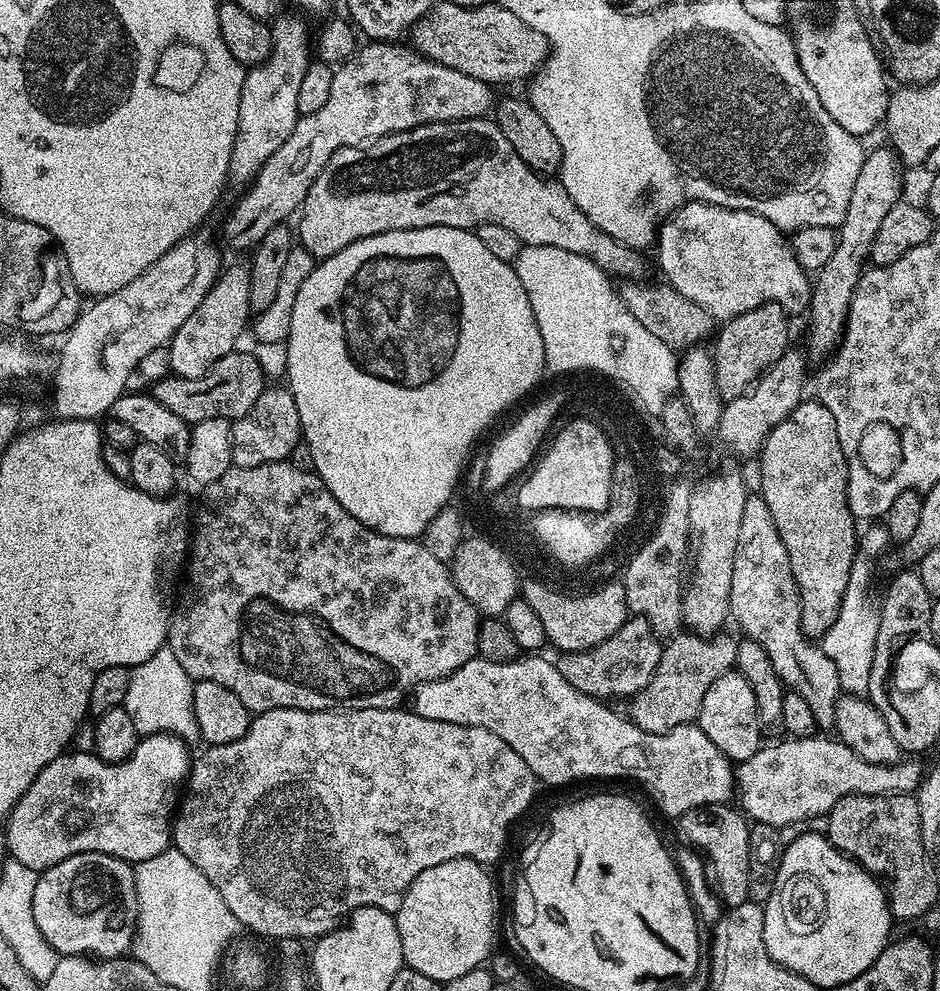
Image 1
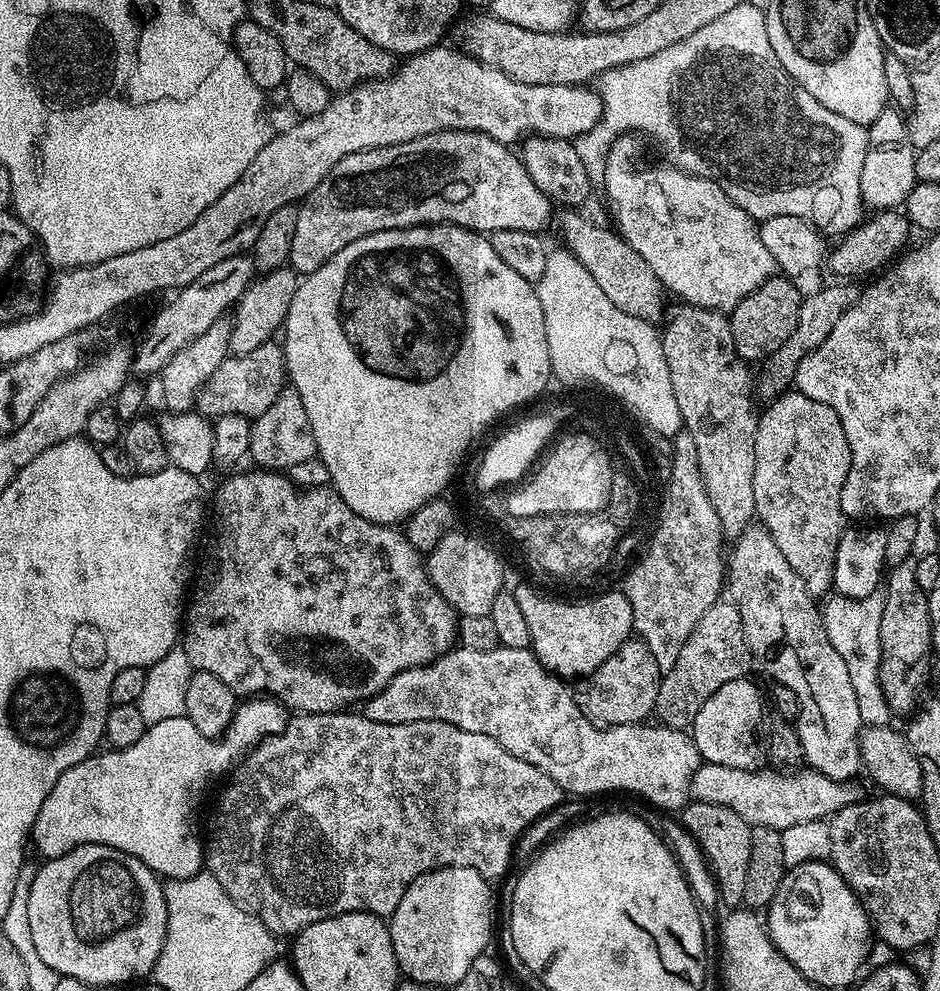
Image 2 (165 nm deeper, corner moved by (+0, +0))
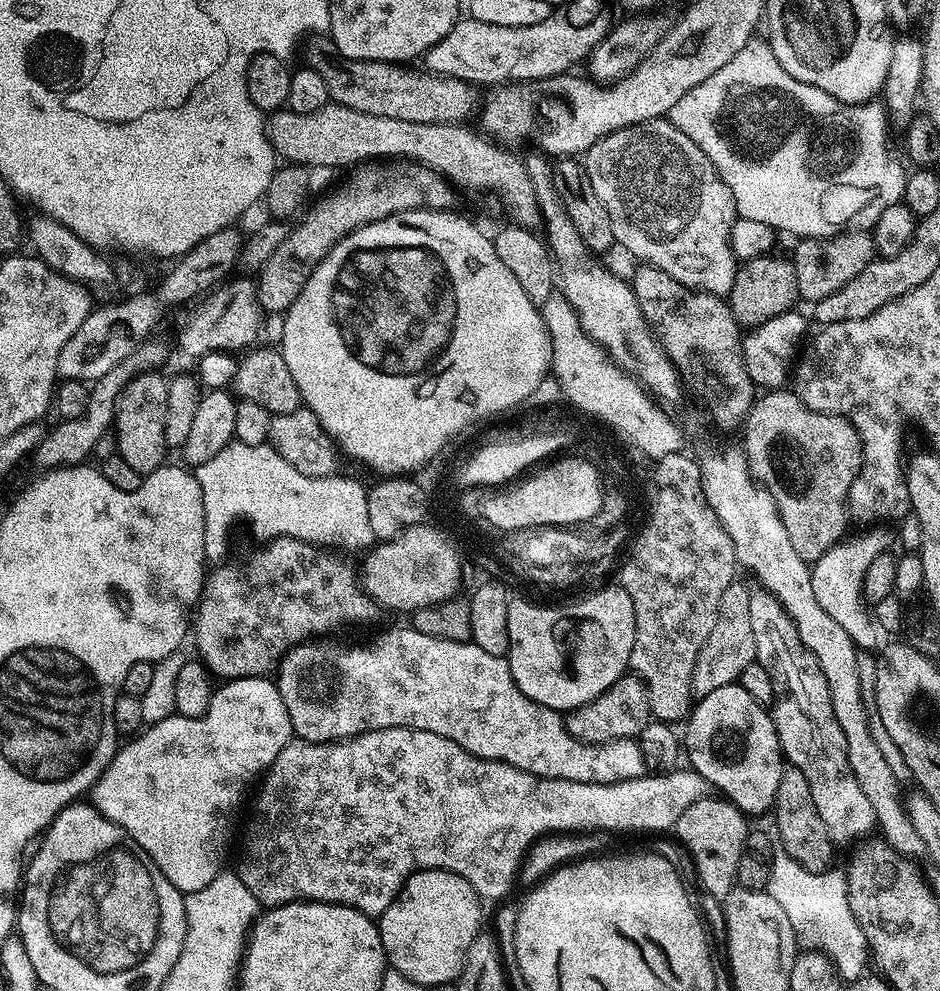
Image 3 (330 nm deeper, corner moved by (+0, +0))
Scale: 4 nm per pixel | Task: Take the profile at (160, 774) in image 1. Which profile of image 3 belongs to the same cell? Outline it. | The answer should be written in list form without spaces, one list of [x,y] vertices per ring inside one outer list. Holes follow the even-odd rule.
[[[237,676],[221,684],[224,685],[213,691],[206,714],[198,718],[177,714],[147,725],[139,735],[129,739],[90,790],[95,808],[107,820],[126,829],[131,843],[156,863],[160,876],[185,894],[202,890],[202,886],[210,886],[218,878],[225,867],[224,855],[232,844],[236,815],[244,804],[248,787],[263,777],[294,736],[285,703],[271,679]]]

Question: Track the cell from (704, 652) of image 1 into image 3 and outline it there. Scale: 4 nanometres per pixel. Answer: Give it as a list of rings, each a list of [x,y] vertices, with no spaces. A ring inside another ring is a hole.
[[[740,583],[726,586],[718,606],[718,622],[714,622],[714,630],[710,630],[710,638],[706,638],[698,654],[692,679],[692,690],[697,697],[710,694],[710,690],[718,690],[718,686],[737,683],[743,671],[757,663],[754,629],[750,626],[750,588]]]

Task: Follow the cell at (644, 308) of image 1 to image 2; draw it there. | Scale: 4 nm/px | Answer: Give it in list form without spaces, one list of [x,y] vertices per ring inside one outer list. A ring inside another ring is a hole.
[[[576,210],[561,211],[560,236],[564,239],[567,251],[576,259],[576,262],[594,278],[594,282],[618,306],[618,310],[626,310],[626,314],[634,314],[638,318],[649,322],[656,322],[665,315],[664,296],[666,289],[660,279],[646,266],[646,262],[638,250],[634,250],[625,242],[619,231],[611,227],[603,228],[592,220],[587,220]]]

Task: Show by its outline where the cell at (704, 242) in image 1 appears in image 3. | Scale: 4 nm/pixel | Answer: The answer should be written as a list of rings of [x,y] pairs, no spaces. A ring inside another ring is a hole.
[[[661,118],[611,132],[583,153],[582,167],[590,186],[594,186],[594,194],[598,194],[598,202],[610,214],[610,226],[614,226],[614,238],[621,249],[624,247],[637,256],[637,261],[653,264],[686,286],[727,297],[738,267],[730,246],[730,230],[738,218],[736,203],[710,158],[682,130]]]

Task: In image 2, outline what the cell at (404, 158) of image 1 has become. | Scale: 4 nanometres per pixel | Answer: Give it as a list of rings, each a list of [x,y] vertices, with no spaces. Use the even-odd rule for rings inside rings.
[[[446,130],[445,132],[426,134],[422,138],[414,138],[410,142],[402,142],[394,146],[382,146],[381,148],[367,148],[358,154],[350,154],[346,158],[342,158],[342,162],[338,162],[338,166],[334,166],[334,170],[330,170],[330,174],[326,174],[326,178],[322,178],[322,182],[318,182],[315,190],[309,196],[305,196],[299,205],[298,226],[294,226],[294,242],[290,246],[288,264],[292,271],[297,274],[313,272],[322,267],[327,260],[334,258],[334,254],[338,254],[338,250],[350,246],[350,242],[358,242],[358,238],[363,236],[369,236],[375,232],[394,230],[395,228],[419,228],[433,224],[454,224],[458,228],[469,228],[470,231],[481,234],[491,234],[500,230],[539,233],[541,231],[540,227],[551,218],[554,205],[546,194],[542,194],[542,190],[538,190],[538,186],[534,186],[523,159],[517,153],[515,156],[512,152],[515,151],[509,145],[498,142],[481,132]]]

